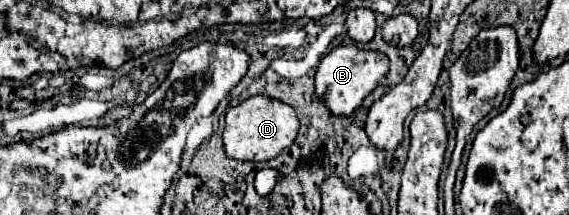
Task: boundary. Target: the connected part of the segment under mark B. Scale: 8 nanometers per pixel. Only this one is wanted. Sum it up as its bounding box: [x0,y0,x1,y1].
[316,45,388,115]

